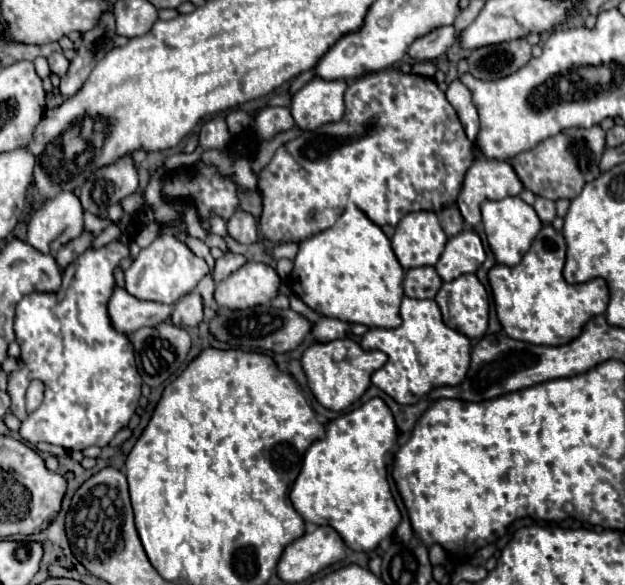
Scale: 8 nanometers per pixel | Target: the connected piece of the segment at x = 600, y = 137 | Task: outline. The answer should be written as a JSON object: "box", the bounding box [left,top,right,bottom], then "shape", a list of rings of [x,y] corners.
{"box":[510,125,604,201],"shape":[[[600,125],[590,129],[564,129],[560,135],[548,137],[546,141],[538,143],[534,149],[518,153],[510,165],[518,173],[524,189],[532,191],[534,195],[558,201],[558,199],[574,199],[582,191],[582,187],[600,177],[600,159],[604,153],[604,131]]]}

